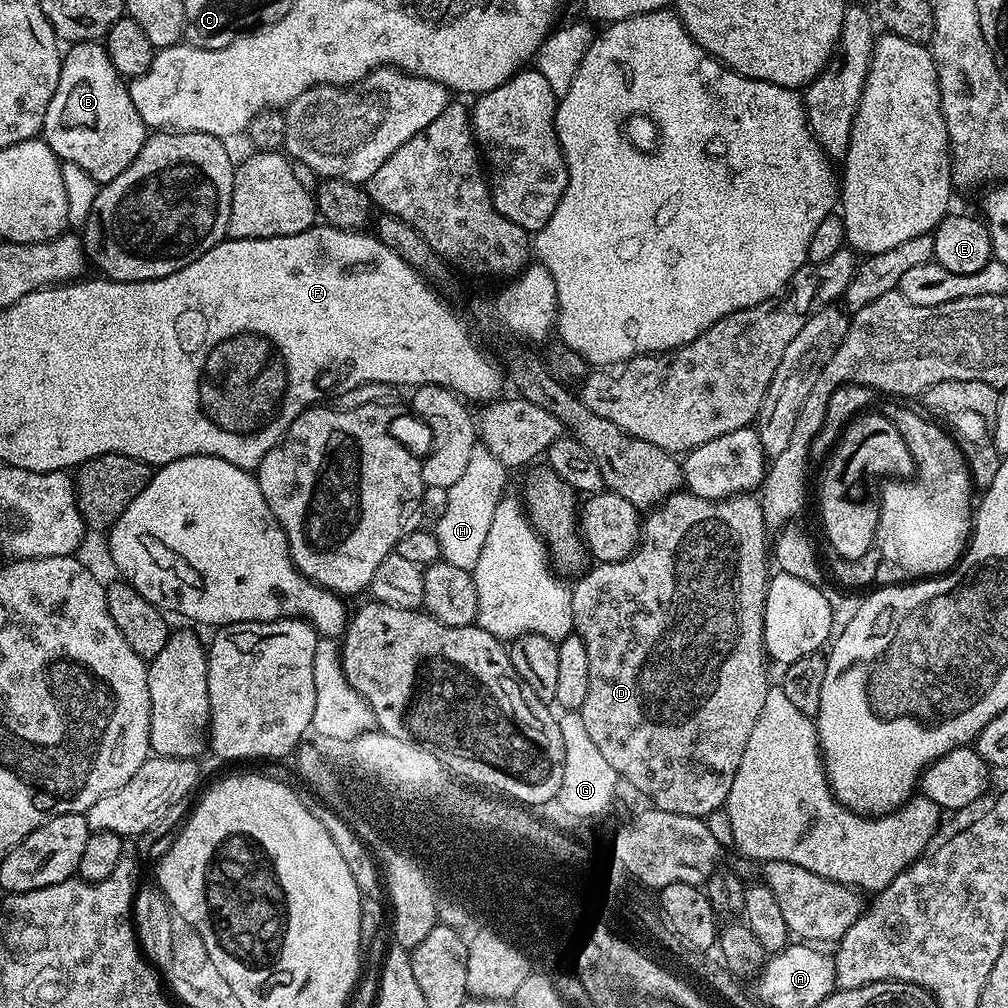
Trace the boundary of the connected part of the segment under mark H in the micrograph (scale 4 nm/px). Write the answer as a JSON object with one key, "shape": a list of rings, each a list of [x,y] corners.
{"shape":[[[478,442],[473,446],[470,462],[462,478],[447,488],[446,508],[434,520],[440,555],[450,566],[458,566],[458,570],[467,572],[478,566],[486,533],[490,530],[490,522],[494,522],[494,506],[498,506],[502,493],[507,489],[504,487],[508,484],[508,476],[509,469],[498,458],[494,458],[494,454],[490,454],[485,444]]]}

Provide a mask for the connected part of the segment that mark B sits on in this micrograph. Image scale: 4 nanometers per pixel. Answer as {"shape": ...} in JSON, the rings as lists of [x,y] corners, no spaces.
{"shape":[[[76,42],[72,48],[63,53],[61,77],[58,78],[58,90],[46,109],[42,138],[50,146],[50,150],[62,162],[74,162],[74,166],[82,166],[90,178],[94,178],[97,185],[109,184],[142,150],[146,139],[146,125],[138,114],[134,102],[128,93],[128,84],[125,77],[114,70],[108,57],[108,49],[100,42]]]}

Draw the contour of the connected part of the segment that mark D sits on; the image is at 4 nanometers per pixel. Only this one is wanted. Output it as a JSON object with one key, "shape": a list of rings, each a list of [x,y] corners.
{"shape":[[[679,490],[665,497],[643,517],[640,543],[632,555],[618,562],[597,563],[592,566],[596,568],[589,567],[577,579],[581,580],[571,585],[574,632],[582,638],[582,642],[586,642],[586,655],[590,661],[590,686],[586,702],[582,702],[578,709],[582,723],[591,740],[598,745],[600,753],[606,757],[606,762],[614,766],[617,777],[623,783],[625,780],[626,783],[633,784],[642,795],[649,796],[653,808],[661,808],[670,814],[707,818],[712,811],[725,807],[739,762],[745,753],[746,742],[753,733],[770,687],[769,665],[764,650],[764,599],[770,579],[769,542],[770,530],[764,523],[762,506],[755,495],[741,494],[727,496],[725,500],[707,500],[693,492]]]}

